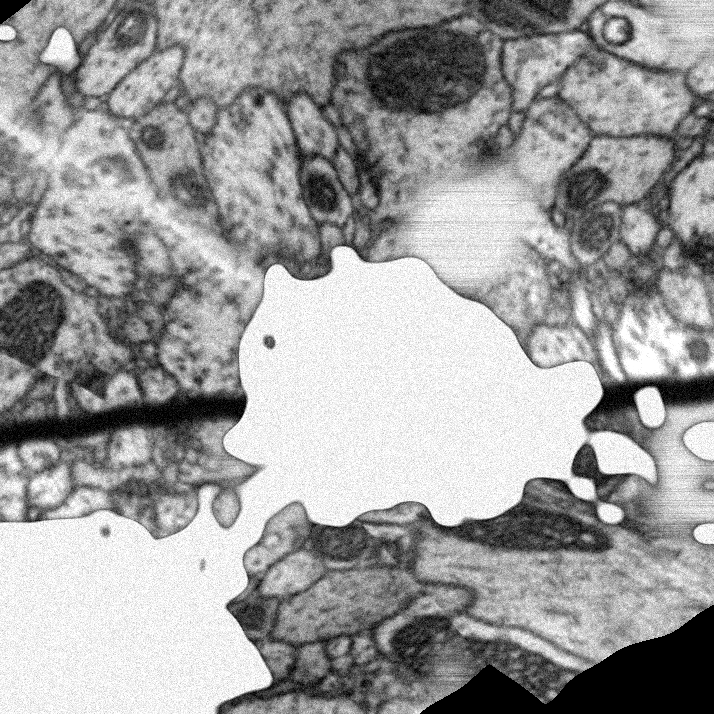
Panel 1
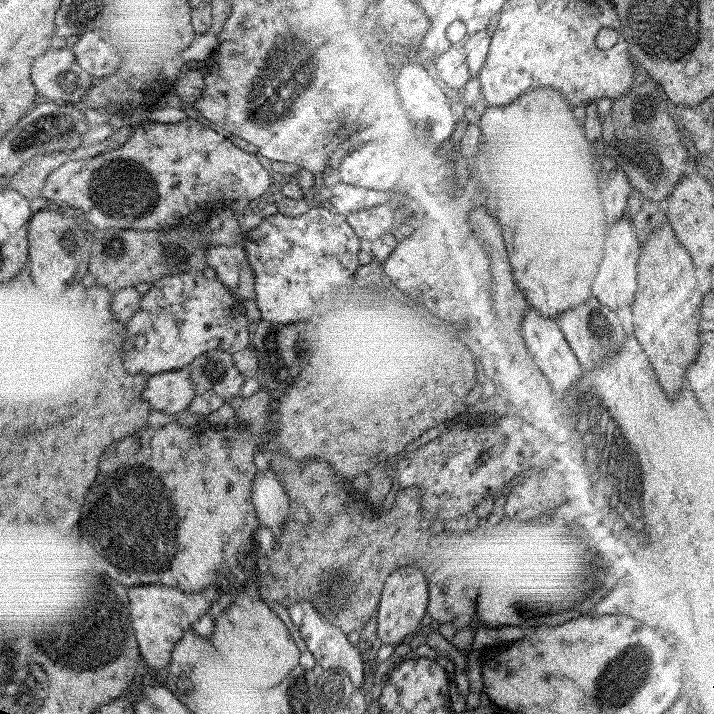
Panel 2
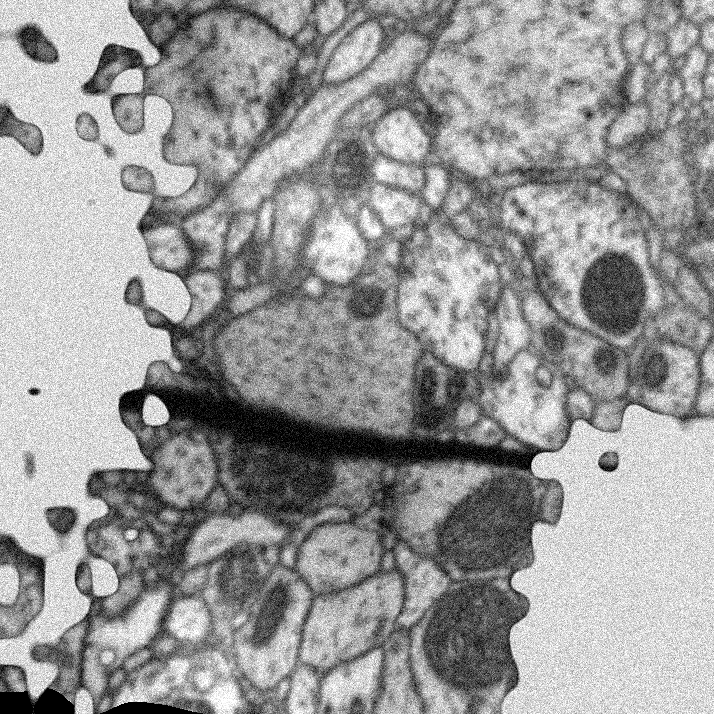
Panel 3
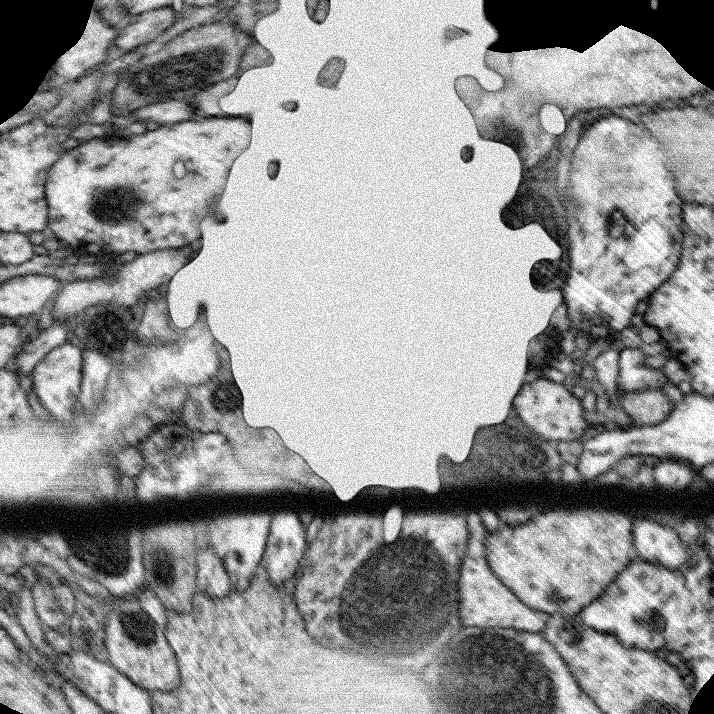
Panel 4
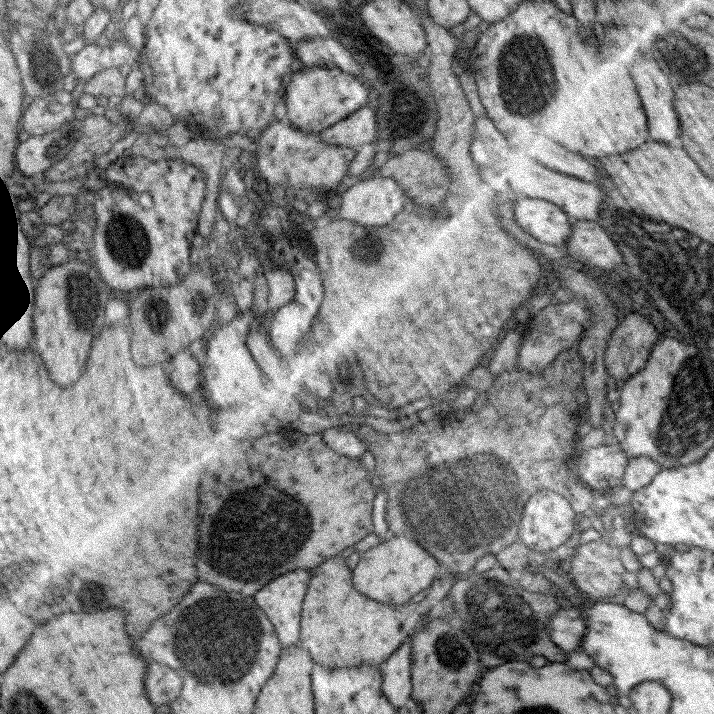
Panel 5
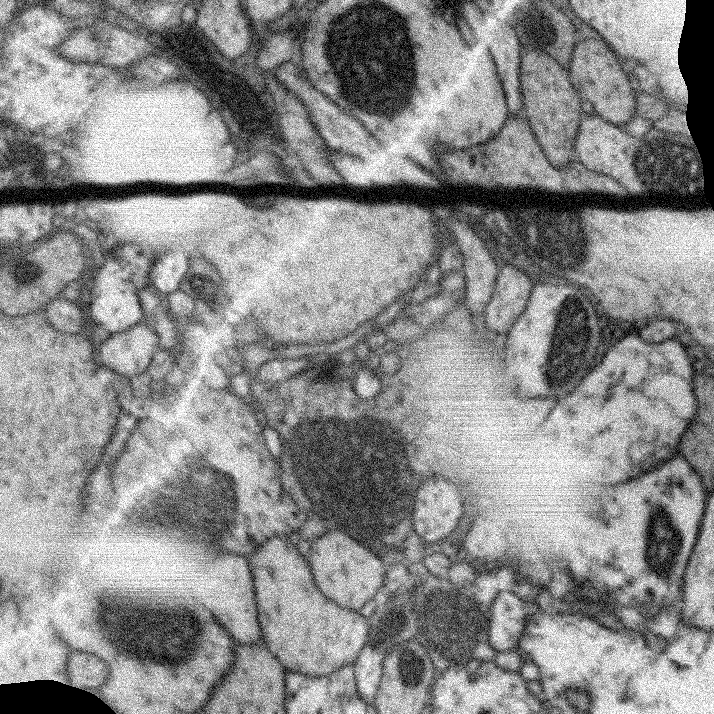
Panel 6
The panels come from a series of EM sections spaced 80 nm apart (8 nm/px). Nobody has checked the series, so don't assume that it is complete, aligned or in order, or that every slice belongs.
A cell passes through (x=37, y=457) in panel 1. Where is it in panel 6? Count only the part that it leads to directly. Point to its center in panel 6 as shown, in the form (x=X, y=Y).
(x=266, y=1)

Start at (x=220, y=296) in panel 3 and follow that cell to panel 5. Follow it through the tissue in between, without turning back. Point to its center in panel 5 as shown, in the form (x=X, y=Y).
(x=540, y=219)

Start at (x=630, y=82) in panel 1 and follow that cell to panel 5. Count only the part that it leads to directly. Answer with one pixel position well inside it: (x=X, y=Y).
(x=339, y=629)

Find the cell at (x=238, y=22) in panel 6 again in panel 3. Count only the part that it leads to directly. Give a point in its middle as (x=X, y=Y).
(x=359, y=48)

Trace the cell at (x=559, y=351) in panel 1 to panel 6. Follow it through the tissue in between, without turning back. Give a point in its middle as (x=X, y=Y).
(x=437, y=506)

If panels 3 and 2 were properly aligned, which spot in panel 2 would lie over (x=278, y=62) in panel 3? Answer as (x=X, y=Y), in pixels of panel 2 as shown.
(x=496, y=122)

